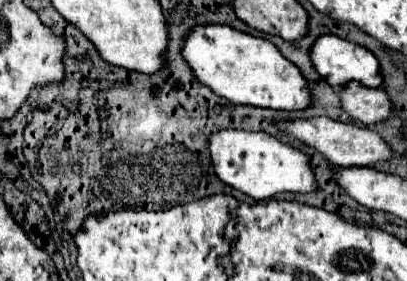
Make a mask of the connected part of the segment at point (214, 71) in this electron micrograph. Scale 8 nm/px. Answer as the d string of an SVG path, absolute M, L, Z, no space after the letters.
M198 25L188 33L182 55L190 63L198 81L236 105L278 111L302 111L312 105L312 93L310 87L306 87L308 83L302 71L282 57L282 53L266 39L234 31L226 25Z

